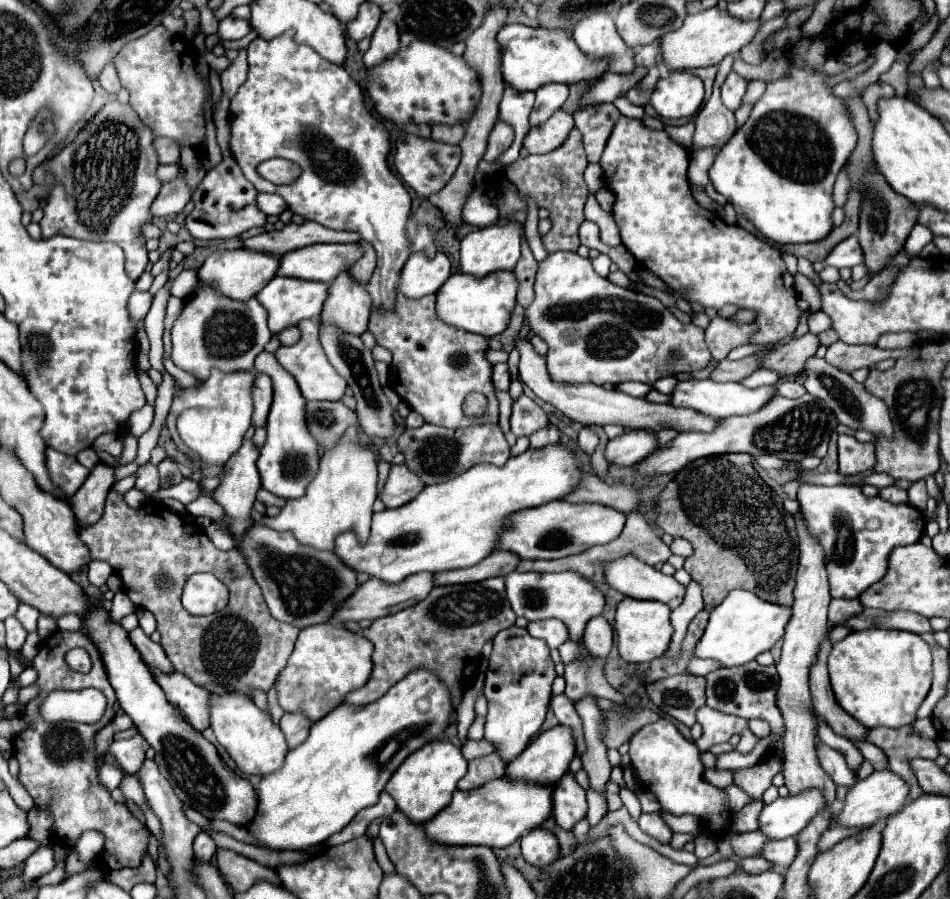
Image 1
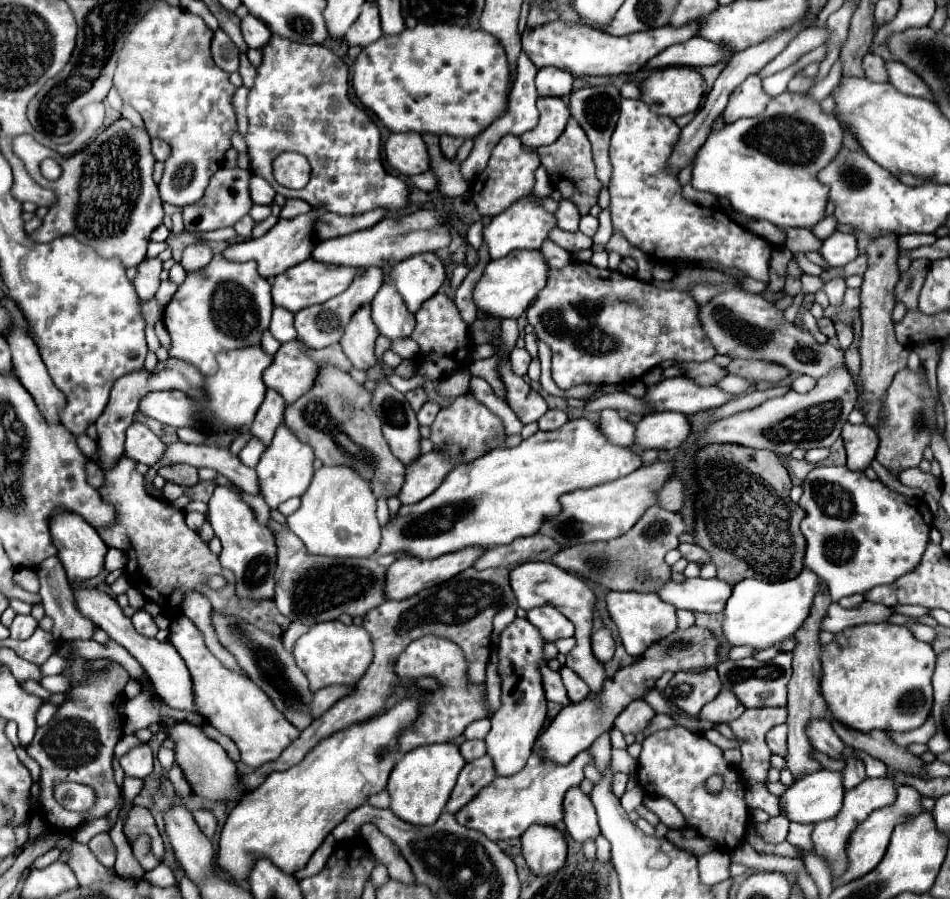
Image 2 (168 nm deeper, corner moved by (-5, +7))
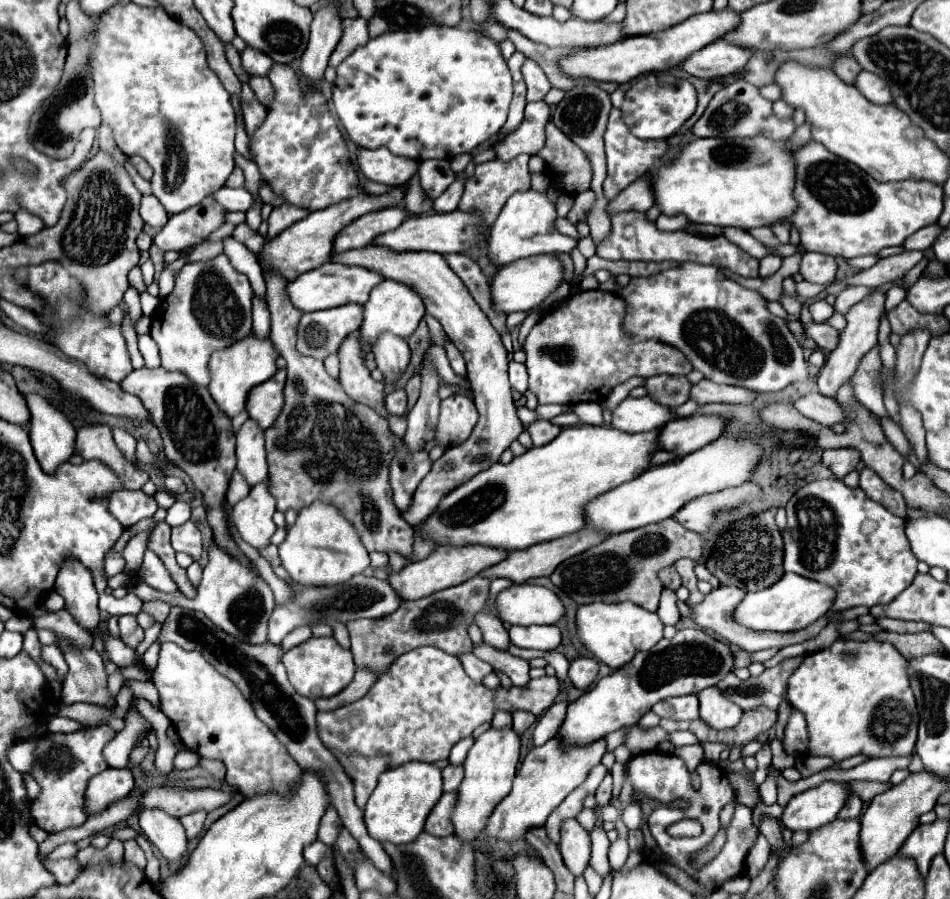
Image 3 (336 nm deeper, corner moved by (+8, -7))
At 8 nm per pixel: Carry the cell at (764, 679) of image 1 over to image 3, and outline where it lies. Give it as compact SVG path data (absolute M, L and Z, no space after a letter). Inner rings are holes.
M804 656L786 658L778 666L764 670L762 676L748 680L738 680L736 674L730 672L724 680L720 680L718 688L724 692L724 696L728 696L728 700L736 702L742 710L756 708L760 704L776 710L782 698L786 698L788 678L802 664L802 660Z

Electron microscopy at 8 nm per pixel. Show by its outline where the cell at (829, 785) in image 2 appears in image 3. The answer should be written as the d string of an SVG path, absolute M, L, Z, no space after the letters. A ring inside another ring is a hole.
M822 782L820 786L796 794L784 808L782 822L792 830L816 830L836 818L852 790L846 782Z

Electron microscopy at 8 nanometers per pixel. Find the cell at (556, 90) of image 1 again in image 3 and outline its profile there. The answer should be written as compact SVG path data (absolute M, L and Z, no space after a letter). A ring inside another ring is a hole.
M526 60L522 64L522 76L528 86L528 96L526 96L528 102L542 100L546 96L546 92L550 90L550 82L548 82L544 70L534 60Z

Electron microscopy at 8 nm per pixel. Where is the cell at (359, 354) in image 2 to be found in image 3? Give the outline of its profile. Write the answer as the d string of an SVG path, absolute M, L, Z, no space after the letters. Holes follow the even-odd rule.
M348 336L340 350L340 384L344 392L360 404L374 408L380 416L388 416L384 408L384 382L376 382L370 376L370 370L364 366L360 358L360 342L358 338Z

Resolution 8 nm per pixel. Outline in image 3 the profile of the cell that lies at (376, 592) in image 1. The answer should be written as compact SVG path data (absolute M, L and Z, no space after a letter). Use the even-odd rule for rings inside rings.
M466 544L464 548L452 548L452 546L444 546L444 548L436 548L428 558L408 564L402 572L390 574L388 582L396 588L396 592L406 598L406 600L420 600L424 596L430 596L434 592L440 592L444 588L462 584L466 580L470 580L472 576L480 574L482 570L502 562L510 552L506 548L488 548L482 544Z

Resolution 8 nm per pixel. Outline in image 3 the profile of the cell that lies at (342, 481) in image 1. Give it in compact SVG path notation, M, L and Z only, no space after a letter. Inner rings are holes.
M310 504L310 508L300 510L296 524L288 528L286 540L278 546L284 570L294 582L302 586L334 586L344 584L352 576L364 572L370 566L368 552L360 544L356 528L332 508L332 504Z

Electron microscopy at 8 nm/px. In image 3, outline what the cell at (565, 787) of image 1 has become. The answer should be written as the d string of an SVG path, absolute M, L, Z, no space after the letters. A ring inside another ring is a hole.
M566 820L562 824L560 852L568 870L574 876L582 876L590 860L590 834L578 824L578 820Z

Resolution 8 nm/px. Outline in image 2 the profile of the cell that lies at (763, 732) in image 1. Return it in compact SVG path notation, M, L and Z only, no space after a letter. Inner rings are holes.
M757 708L745 710L733 724L729 724L733 734L741 740L739 750L743 754L743 760L739 764L739 770L747 786L767 782L767 772L771 768L773 754L765 744L765 734L773 726L783 724L785 718L785 708Z

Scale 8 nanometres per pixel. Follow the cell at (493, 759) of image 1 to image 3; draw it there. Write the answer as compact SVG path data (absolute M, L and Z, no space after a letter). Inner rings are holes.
M448 792L442 794L442 798L434 804L434 808L428 814L428 820L424 824L424 832L430 832L432 836L450 836L454 834L452 822L450 822L450 810L454 808L456 794Z

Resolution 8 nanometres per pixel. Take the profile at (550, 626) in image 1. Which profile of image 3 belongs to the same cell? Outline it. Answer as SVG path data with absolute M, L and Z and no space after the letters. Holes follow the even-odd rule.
M512 626L508 630L510 642L518 648L534 648L534 650L554 650L560 644L558 626Z

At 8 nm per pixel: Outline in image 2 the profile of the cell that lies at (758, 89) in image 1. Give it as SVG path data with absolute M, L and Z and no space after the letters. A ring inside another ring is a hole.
M805 28L801 34L797 34L797 38L793 38L793 42L777 56L773 58L761 72L759 72L759 78L767 78L775 72L781 72L785 68L789 68L791 64L795 64L803 54L815 50L817 46L825 44L827 40L827 30L825 28Z

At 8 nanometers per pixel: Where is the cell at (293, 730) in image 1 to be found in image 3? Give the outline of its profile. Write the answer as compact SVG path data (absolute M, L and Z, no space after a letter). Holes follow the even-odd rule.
M358 668L356 670L356 676L354 680L348 684L348 688L344 688L340 694L336 696L330 696L330 698L320 698L316 700L316 708L318 710L334 710L334 708L340 708L348 702L356 702L360 700L362 696L368 694L368 690L372 688L372 684L380 678L378 672L370 670L370 668Z

